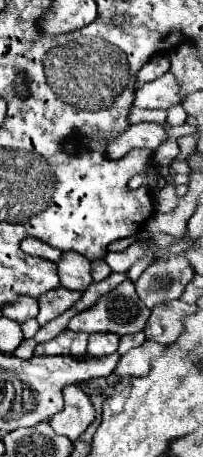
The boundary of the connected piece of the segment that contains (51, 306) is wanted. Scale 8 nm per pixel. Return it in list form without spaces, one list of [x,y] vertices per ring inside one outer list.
[[[57,287],[53,291],[43,293],[43,297],[39,297],[39,315],[37,315],[39,325],[45,325],[47,321],[55,319],[57,315],[73,307],[81,295],[83,291],[71,291],[65,287]]]

